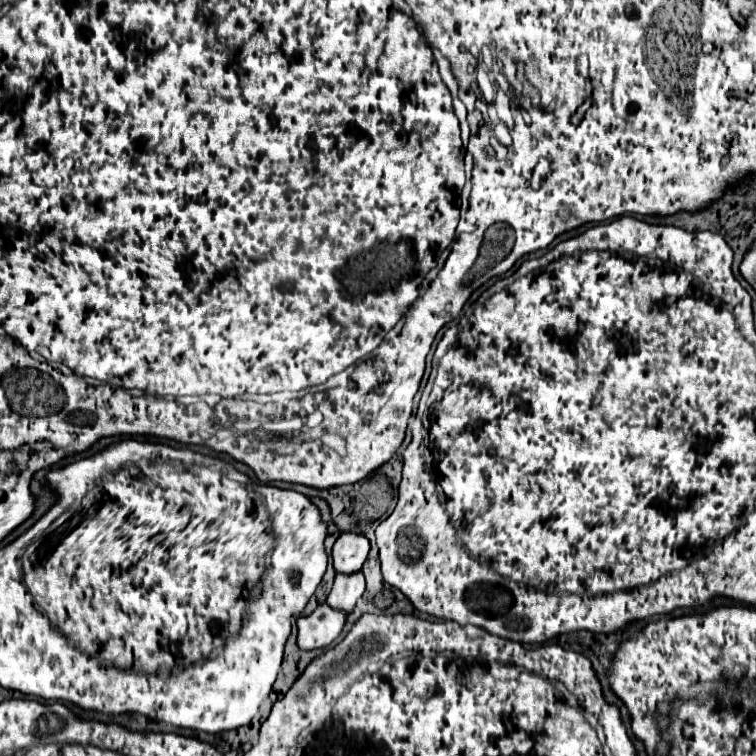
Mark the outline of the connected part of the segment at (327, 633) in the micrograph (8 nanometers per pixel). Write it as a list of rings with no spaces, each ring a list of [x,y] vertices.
[[[321,604],[313,614],[301,616],[297,620],[299,648],[305,652],[317,648],[329,648],[341,634],[343,624],[345,624],[345,614],[329,610],[327,604]]]

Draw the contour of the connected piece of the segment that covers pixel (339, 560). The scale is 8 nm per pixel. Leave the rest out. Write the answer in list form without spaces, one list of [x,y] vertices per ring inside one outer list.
[[[341,534],[333,546],[333,562],[335,572],[339,574],[355,574],[361,572],[365,558],[369,554],[369,540],[361,534]]]

